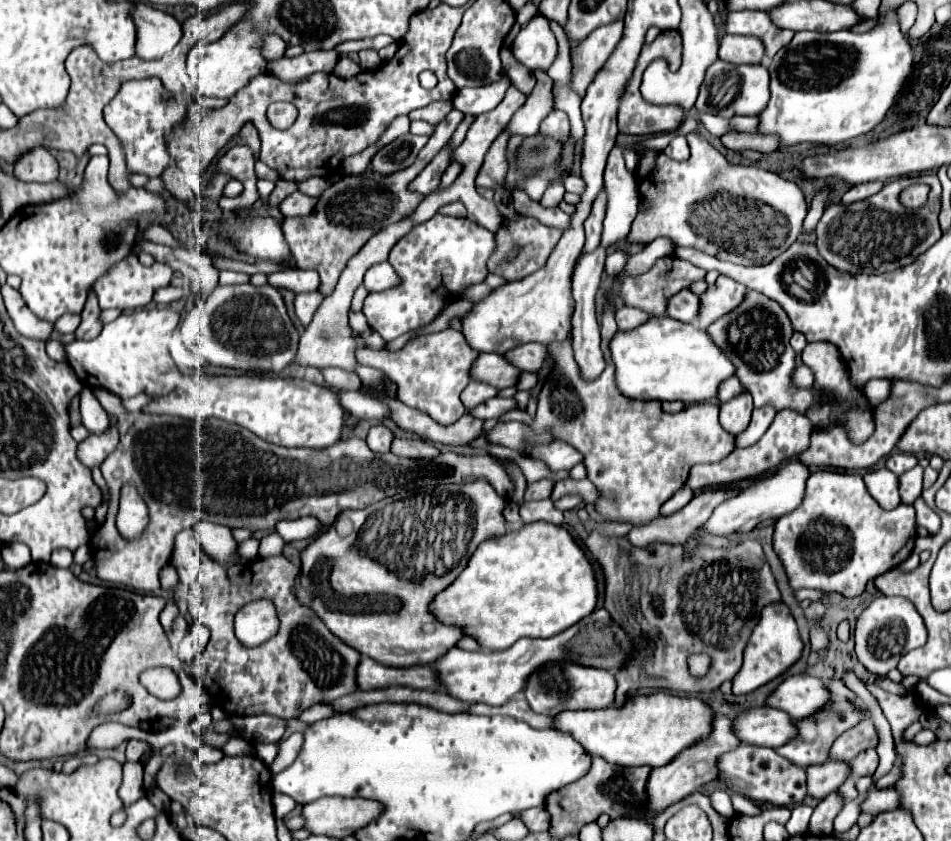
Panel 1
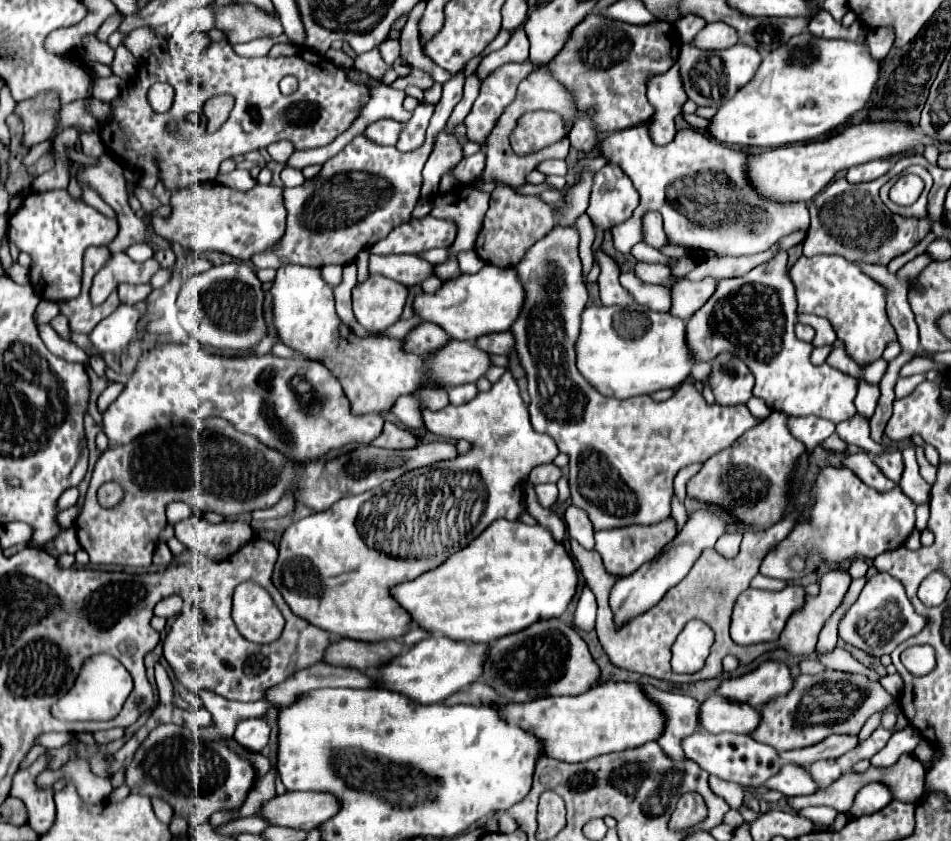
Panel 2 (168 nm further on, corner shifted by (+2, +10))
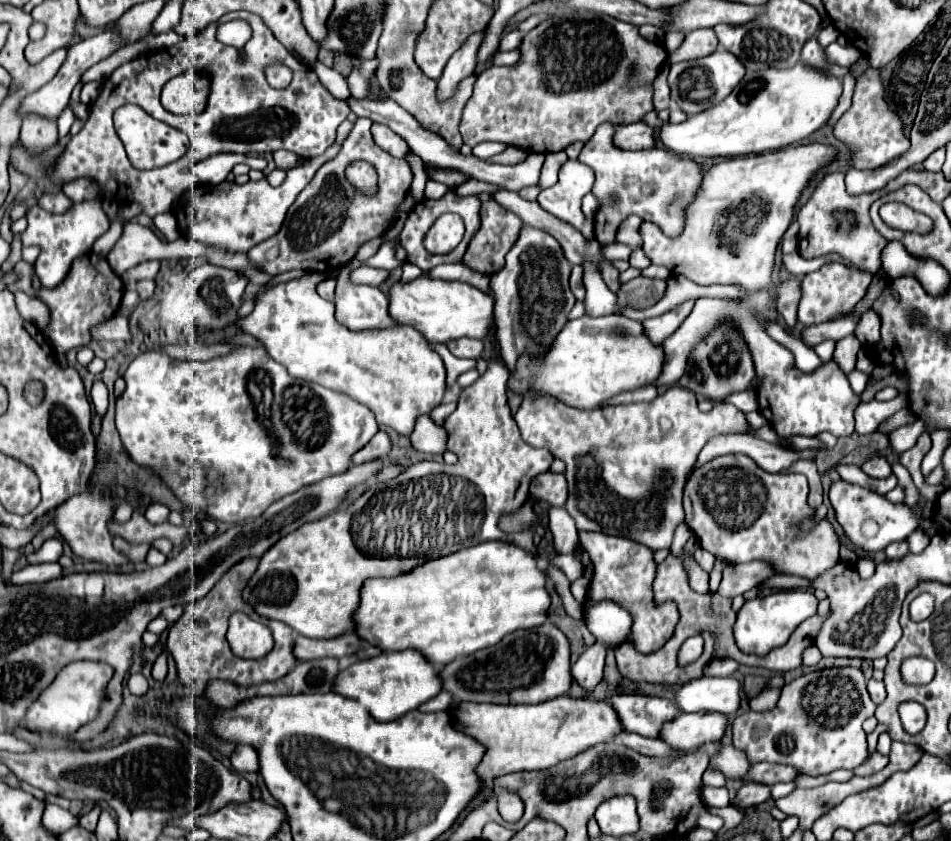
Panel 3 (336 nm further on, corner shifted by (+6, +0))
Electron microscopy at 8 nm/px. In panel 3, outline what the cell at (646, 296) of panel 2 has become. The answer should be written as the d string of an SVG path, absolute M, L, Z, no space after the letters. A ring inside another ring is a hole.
M603 265L603 267L601 267L601 277L603 277L605 285L607 285L613 293L619 291L619 287L621 287L621 283L619 283L619 271L617 271L613 265Z

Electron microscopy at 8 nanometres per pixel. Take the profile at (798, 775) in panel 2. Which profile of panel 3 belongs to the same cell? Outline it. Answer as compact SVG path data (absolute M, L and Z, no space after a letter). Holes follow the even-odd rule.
M743 783L743 787L737 793L739 805L741 807L755 807L761 805L765 801L771 799L771 787L763 785L763 783Z

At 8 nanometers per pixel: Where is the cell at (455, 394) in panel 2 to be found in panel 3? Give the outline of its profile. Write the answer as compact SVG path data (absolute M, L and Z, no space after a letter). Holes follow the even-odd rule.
M453 401L453 403L441 403L441 405L437 405L433 411L431 411L431 419L433 421L437 421L437 425L441 425L443 423L443 419L453 411L457 407L457 403Z

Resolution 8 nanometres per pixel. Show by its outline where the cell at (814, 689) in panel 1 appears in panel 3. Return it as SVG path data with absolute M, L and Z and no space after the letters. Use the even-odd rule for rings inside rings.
M701 677L683 685L675 695L683 713L717 711L729 715L739 711L741 699L743 687L735 677Z

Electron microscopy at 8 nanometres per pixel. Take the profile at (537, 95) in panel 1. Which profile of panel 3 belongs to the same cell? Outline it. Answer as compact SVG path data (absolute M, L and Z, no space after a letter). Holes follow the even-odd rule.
M513 49L513 51L499 51L499 55L493 55L493 63L495 65L515 65L521 59L521 51Z

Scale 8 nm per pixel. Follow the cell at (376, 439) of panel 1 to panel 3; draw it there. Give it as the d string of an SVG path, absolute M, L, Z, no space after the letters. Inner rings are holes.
M239 347L237 351L225 355L225 357L217 357L217 359L209 359L209 361L181 361L181 359L173 359L169 357L167 353L163 351L145 351L141 353L139 357L135 357L129 365L129 369L125 371L123 375L125 383L127 383L127 389L125 393L117 399L117 411L115 411L115 423L117 423L117 431L119 431L119 437L121 437L121 443L123 447L127 449L129 457L139 463L139 465L147 465L151 467L153 471L157 471L157 475L161 475L161 479L173 489L173 493L183 501L187 503L193 511L197 513L205 513L209 515L211 519L215 521L221 521L221 523L241 523L241 521L247 521L247 519L257 519L271 503L275 503L277 499L289 495L289 493L295 493L299 491L301 487L307 487L307 485L313 485L325 477L331 477L331 475L339 475L343 471L349 469L351 465L351 457L361 449L365 447L373 435L379 431L377 427L377 421L373 419L373 413L353 401L351 397L343 395L343 393L337 393L337 391L331 391L331 389L325 389L323 385L317 385L317 383L309 383L305 379L297 379L297 377L291 377L287 373L287 369L273 361L265 349L255 349L255 347ZM265 387L271 387L273 391L273 403L271 403L271 413L269 417L263 415L263 389Z

